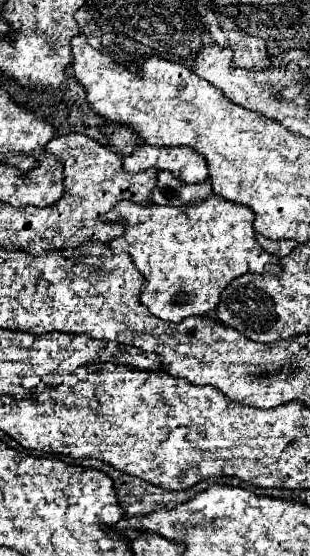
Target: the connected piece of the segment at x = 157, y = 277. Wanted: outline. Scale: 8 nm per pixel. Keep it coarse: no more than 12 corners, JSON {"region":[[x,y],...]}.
{"region":[[221,196],[189,206],[121,200],[147,286],[139,302],[181,322],[215,310],[245,272],[277,262],[253,212]]}

